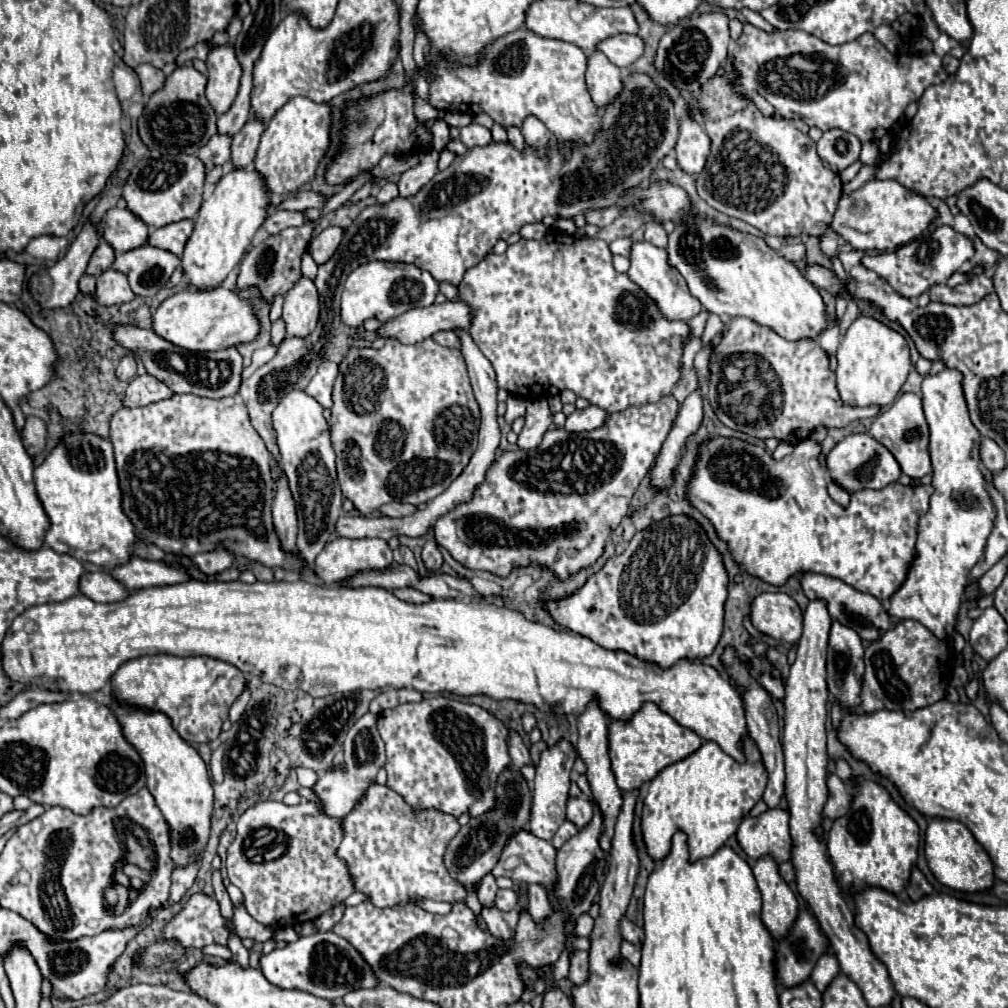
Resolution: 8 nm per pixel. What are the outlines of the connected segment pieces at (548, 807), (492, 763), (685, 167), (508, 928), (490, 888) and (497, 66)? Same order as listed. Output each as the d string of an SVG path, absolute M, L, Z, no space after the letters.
M560 741L556 747L546 749L540 757L540 763L536 765L536 779L534 779L534 803L532 803L532 817L530 817L530 831L550 841L550 837L556 833L558 825L566 819L566 803L568 803L568 787L570 787L570 771L574 765L576 753L570 747L570 743Z
M426 697L422 703L402 703L386 713L382 713L378 717L378 731L386 743L386 773L388 773L388 787L392 791L396 791L398 795L404 797L404 801L416 811L424 811L424 809L434 809L434 811L440 811L440 813L448 813L448 815L454 815L454 817L460 817L464 813L468 813L470 817L478 817L478 815L484 815L488 811L492 811L496 807L496 783L498 783L498 775L504 773L508 767L510 767L510 755L508 755L508 729L502 721L498 721L492 713L476 707L476 705L468 705L468 703L462 703L462 701L456 701L452 697Z
M688 111L680 125L680 135L674 151L680 169L688 175L698 175L704 169L706 157L710 153L710 137L706 135L704 127L692 115L688 115Z
M482 907L482 919L488 925L488 931L494 933L494 937L510 937L514 933L514 925L518 921L518 911L500 911L498 907Z
M486 873L484 879L480 881L480 887L478 887L478 899L480 899L484 905L492 905L496 891L498 891L496 877L494 877L492 873Z
M524 27L494 41L494 45L490 45L490 49L486 49L486 57L476 67L466 69L462 65L442 61L442 65L438 65L434 69L434 75L436 75L436 79L430 83L430 105L440 111L460 109L468 115L488 113L494 119L494 123L502 125L504 129L514 127L514 125L522 127L522 121L528 115L536 115L560 143L572 141L572 143L590 145L594 141L596 133L600 133L600 129L602 129L602 119L598 115L598 107L594 105L594 101L586 89L586 55L584 55L584 51L566 41L538 37Z

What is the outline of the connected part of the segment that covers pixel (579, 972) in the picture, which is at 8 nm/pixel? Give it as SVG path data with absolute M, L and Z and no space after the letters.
M576 951L576 953L572 953L568 979L570 979L572 983L582 983L582 981L586 981L586 965L588 965L588 953L586 953L586 951Z

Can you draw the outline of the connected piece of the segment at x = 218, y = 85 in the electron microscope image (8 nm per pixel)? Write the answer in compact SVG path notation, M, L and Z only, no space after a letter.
M232 45L212 47L206 59L208 65L208 85L206 97L218 115L226 113L236 99L242 79L242 65L236 57Z

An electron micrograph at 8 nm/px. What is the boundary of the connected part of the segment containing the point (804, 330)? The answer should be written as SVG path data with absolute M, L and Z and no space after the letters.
M690 215L686 221L676 223L674 233L670 233L668 237L666 251L668 251L668 263L680 271L680 275L688 283L690 293L702 303L702 307L708 313L730 315L730 317L744 315L758 325L766 325L774 329L778 335L782 335L788 341L816 339L828 327L830 317L820 291L798 271L794 263L784 259L774 249L770 249L764 243L764 239L756 235L720 225L704 215Z

